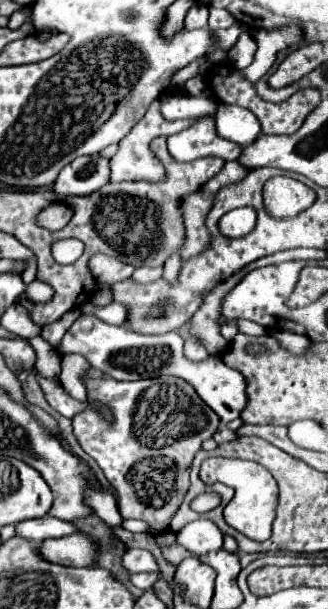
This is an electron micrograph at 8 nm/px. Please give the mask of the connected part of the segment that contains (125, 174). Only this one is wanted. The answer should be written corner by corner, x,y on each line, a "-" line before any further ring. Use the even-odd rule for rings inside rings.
168,91
160,98
155,100
155,103
151,103
151,107
147,109
147,115
143,115
143,119
133,127
133,131
119,143
119,151
113,155
111,159
111,181
163,181
165,179
165,167
163,163
151,153
149,149
149,143
159,137
159,135
173,135
173,133
179,133
187,127
191,127
196,119
167,121
163,119
161,111
159,111
159,101
167,95
175,95
176,93

